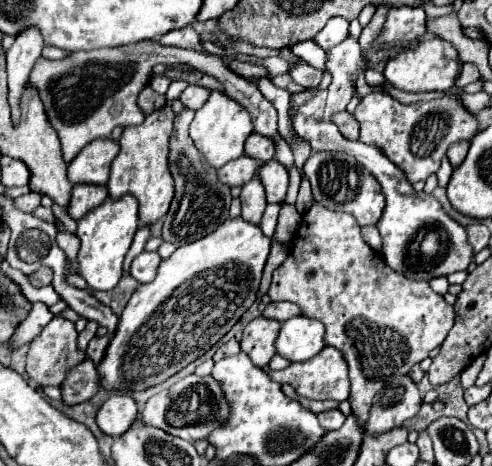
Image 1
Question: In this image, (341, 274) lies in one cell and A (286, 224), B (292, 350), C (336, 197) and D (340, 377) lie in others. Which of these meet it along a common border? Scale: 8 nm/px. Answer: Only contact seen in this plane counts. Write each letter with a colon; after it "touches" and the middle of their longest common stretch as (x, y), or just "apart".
A: touches (297, 228)
B: touches (319, 321)
C: touches (339, 211)
D: touches (345, 363)

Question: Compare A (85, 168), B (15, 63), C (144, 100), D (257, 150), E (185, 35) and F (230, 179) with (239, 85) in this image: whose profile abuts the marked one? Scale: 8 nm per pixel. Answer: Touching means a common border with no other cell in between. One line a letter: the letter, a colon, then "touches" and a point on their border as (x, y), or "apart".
A: touches (87, 144)
B: touches (31, 70)
C: touches (137, 102)
D: touches (264, 136)
E: touches (180, 47)
F: apart

